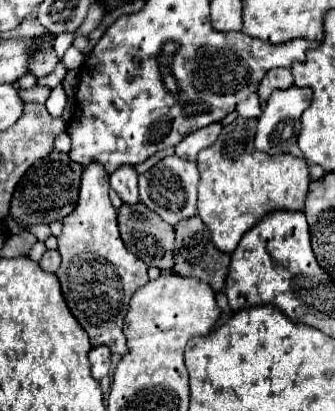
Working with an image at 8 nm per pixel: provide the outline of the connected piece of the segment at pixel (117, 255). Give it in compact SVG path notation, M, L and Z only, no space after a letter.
M97 161L85 165L81 177L81 191L77 209L63 219L63 233L59 235L59 253L63 257L57 277L65 301L87 331L91 345L107 345L113 355L127 353L123 319L131 295L143 287L147 279L147 265L129 253L117 231L117 211L109 201L109 173Z

